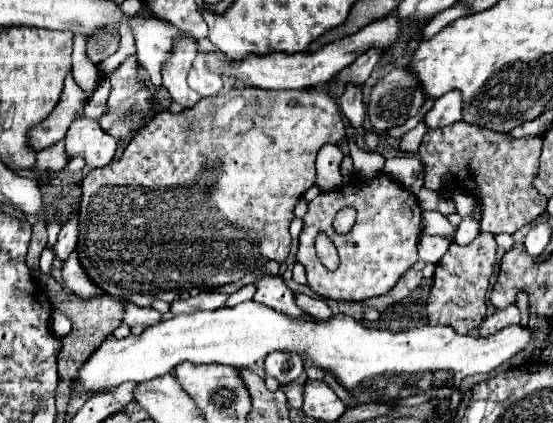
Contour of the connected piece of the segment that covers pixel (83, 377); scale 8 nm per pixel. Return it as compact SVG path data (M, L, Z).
M244 301L236 307L170 317L146 327L142 335L130 335L126 339L108 337L80 367L72 391L96 393L98 389L114 389L124 381L150 381L170 373L182 361L252 367L264 361L268 353L284 351L296 353L318 371L336 377L352 393L354 405L382 403L416 407L450 399L466 377L492 373L524 351L526 345L536 343L536 337L536 329L520 323L504 327L490 337L462 335L446 325L426 325L392 333L388 329L364 327L344 313L332 313L332 317L320 321L312 315L288 317L268 305Z

